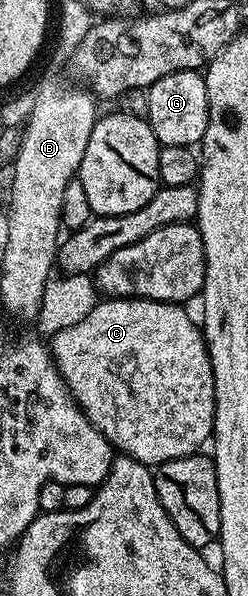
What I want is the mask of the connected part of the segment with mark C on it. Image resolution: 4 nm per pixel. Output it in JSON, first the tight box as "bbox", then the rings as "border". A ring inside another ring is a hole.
{"bbox":[50,298,214,466],"border":[[[104,298],[101,299],[86,318],[67,326],[61,332],[53,335],[50,340],[52,359],[60,372],[64,384],[76,405],[86,414],[89,422],[95,426],[108,440],[117,453],[134,458],[149,466],[165,464],[167,460],[177,460],[183,456],[193,455],[197,450],[209,443],[214,422],[214,374],[208,357],[208,347],[204,344],[204,334],[199,323],[188,317],[187,307],[178,304],[167,304],[161,300],[146,300],[143,298]]]}

